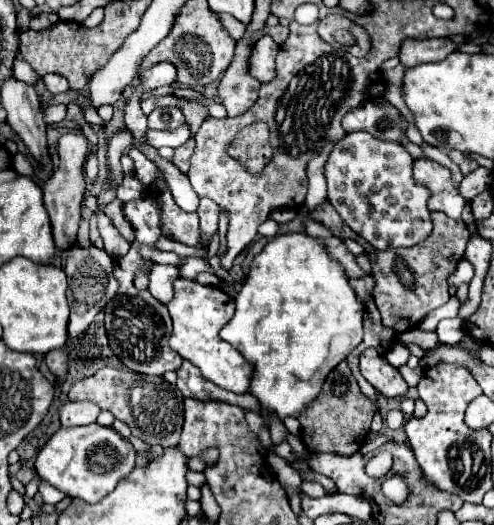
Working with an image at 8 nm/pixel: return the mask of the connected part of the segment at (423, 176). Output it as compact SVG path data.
M415 160L413 164L415 180L429 186L433 198L429 200L429 208L433 212L445 212L451 218L461 218L465 198L459 194L459 186L451 180L451 170L431 162L431 160Z

